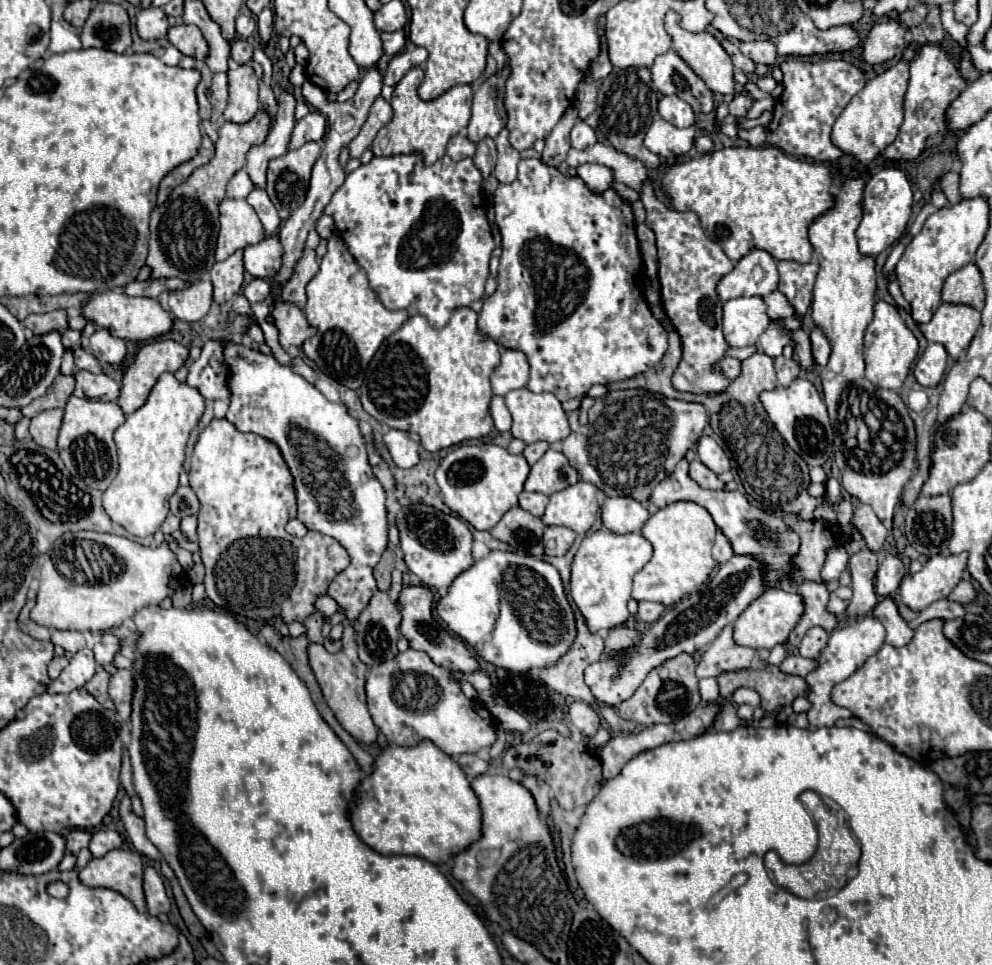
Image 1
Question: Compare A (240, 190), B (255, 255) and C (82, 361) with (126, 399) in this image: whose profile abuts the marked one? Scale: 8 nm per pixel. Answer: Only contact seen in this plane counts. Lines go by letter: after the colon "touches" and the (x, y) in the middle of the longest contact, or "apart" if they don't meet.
A: apart
B: apart
C: apart

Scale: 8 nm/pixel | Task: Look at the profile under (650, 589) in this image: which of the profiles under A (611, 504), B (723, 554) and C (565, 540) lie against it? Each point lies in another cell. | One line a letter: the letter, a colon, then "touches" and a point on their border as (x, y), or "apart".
A: touches (644, 523)
B: touches (712, 549)
C: apart

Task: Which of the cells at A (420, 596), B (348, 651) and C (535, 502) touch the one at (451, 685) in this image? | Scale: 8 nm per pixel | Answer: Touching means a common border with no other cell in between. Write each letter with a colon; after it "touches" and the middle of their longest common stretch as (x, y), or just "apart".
A: touches (430, 659)
B: touches (371, 716)
C: apart

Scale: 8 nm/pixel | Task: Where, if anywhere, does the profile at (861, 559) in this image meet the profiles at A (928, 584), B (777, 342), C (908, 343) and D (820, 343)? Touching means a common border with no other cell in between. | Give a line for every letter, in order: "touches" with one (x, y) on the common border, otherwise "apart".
A: apart
B: apart
C: apart
D: apart

